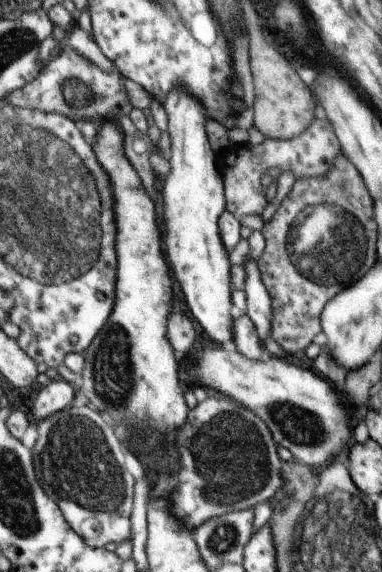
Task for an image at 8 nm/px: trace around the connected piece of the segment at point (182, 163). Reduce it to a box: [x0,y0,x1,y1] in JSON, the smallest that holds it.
[159,89,233,346]

